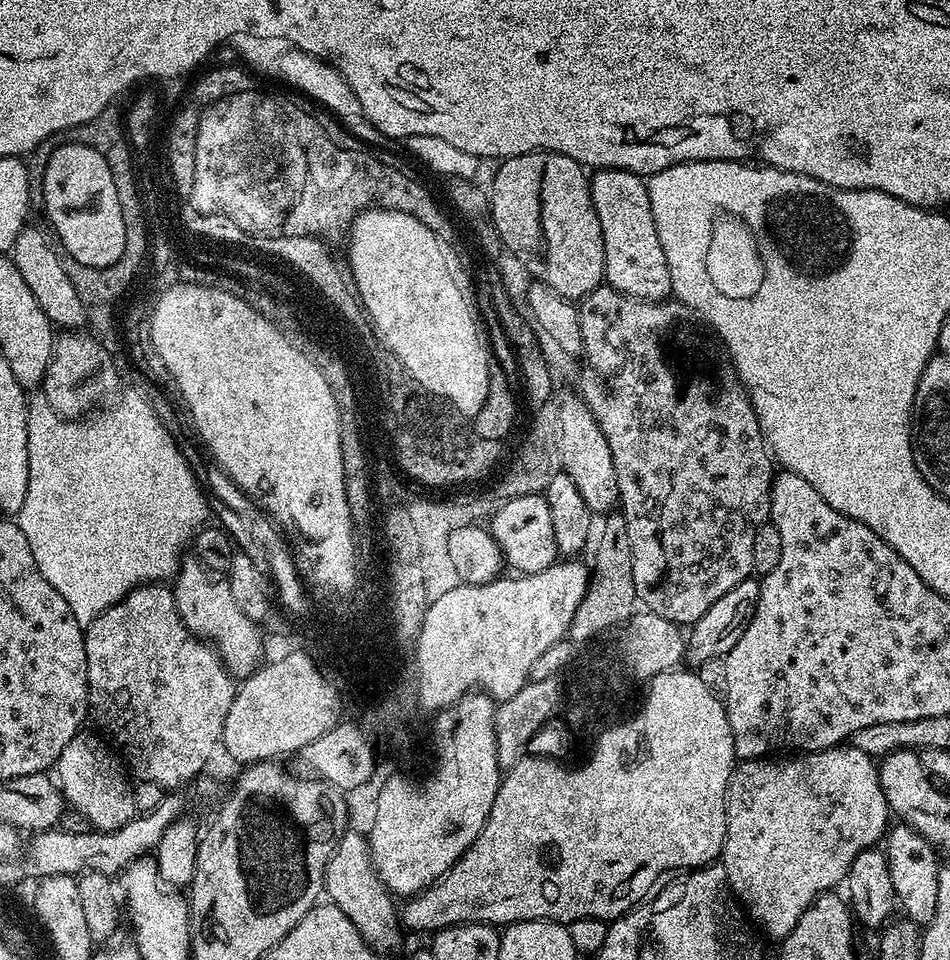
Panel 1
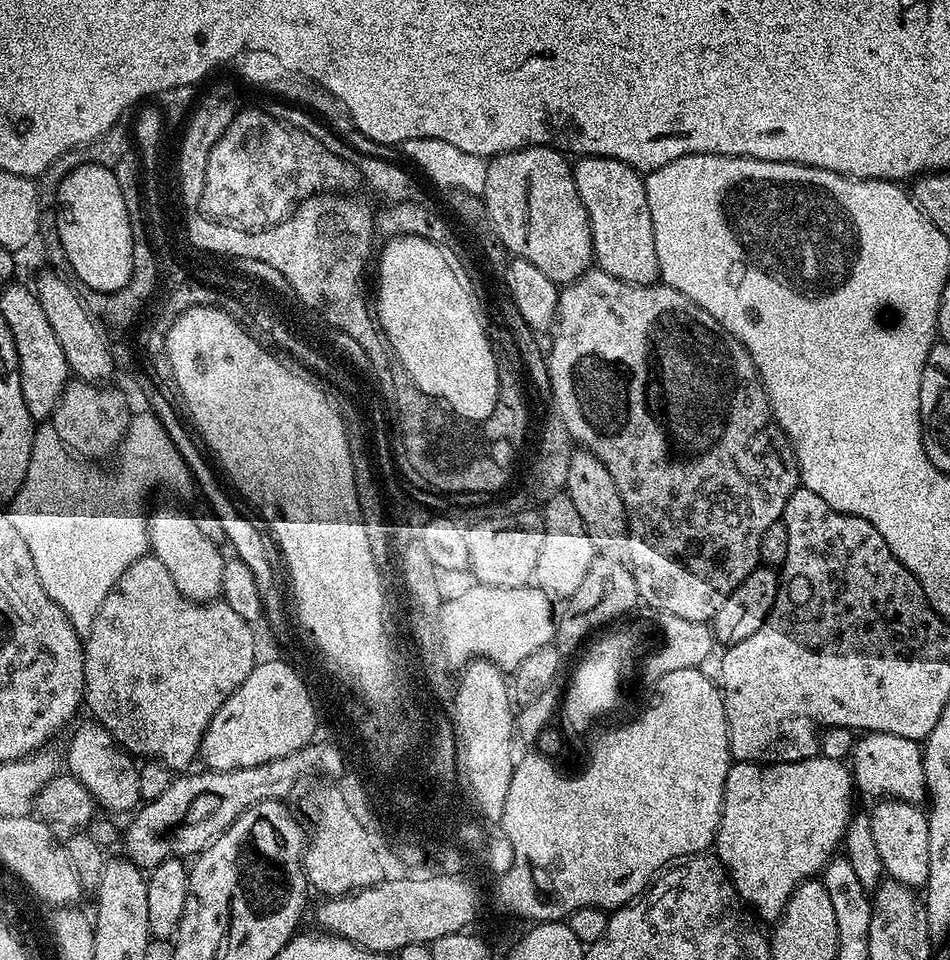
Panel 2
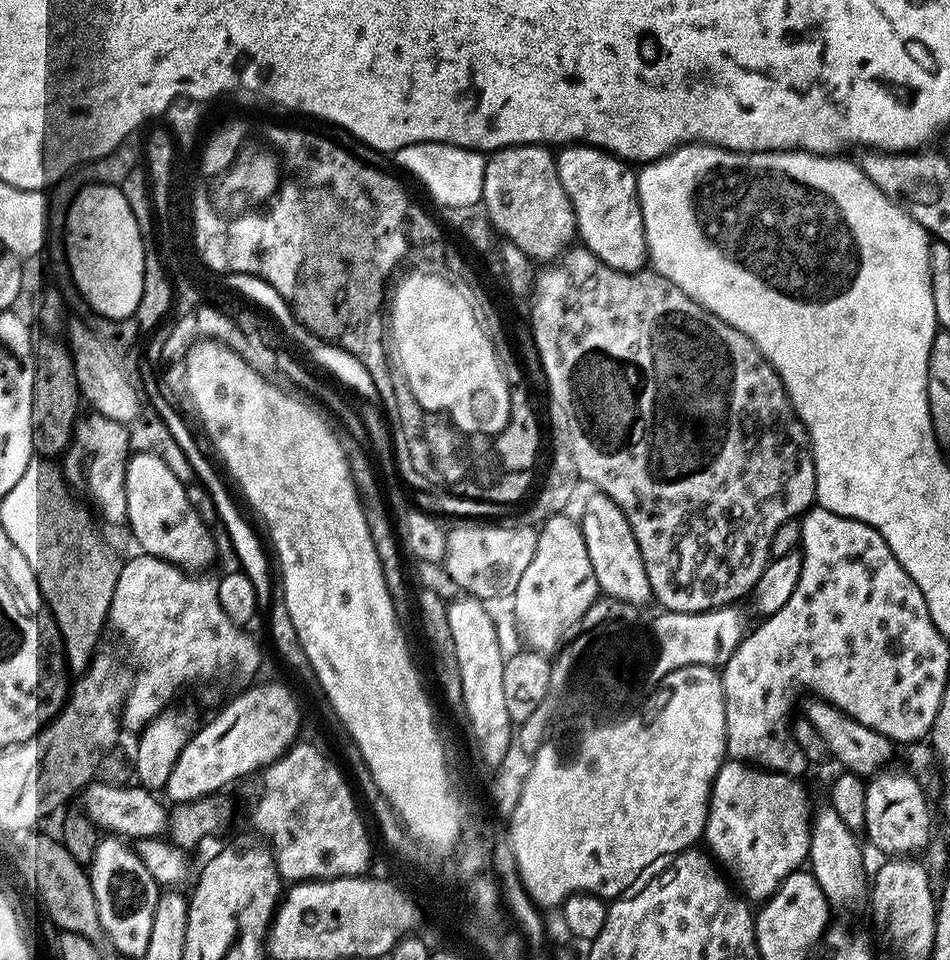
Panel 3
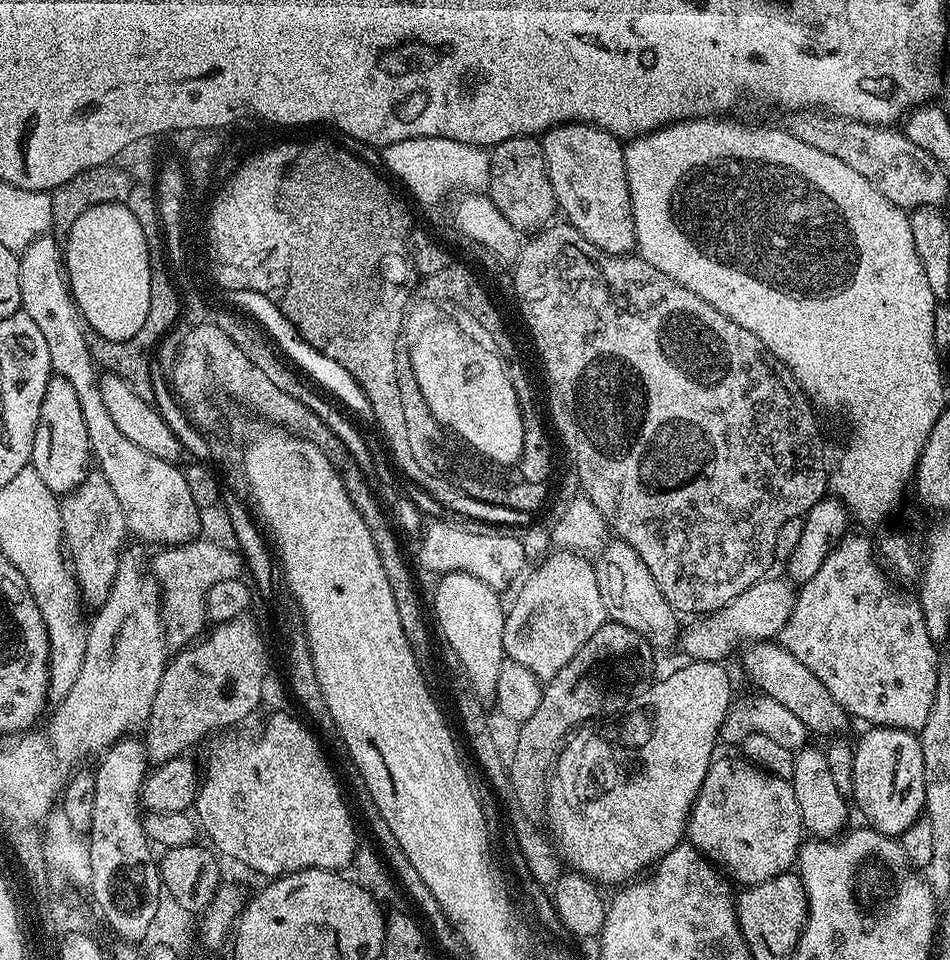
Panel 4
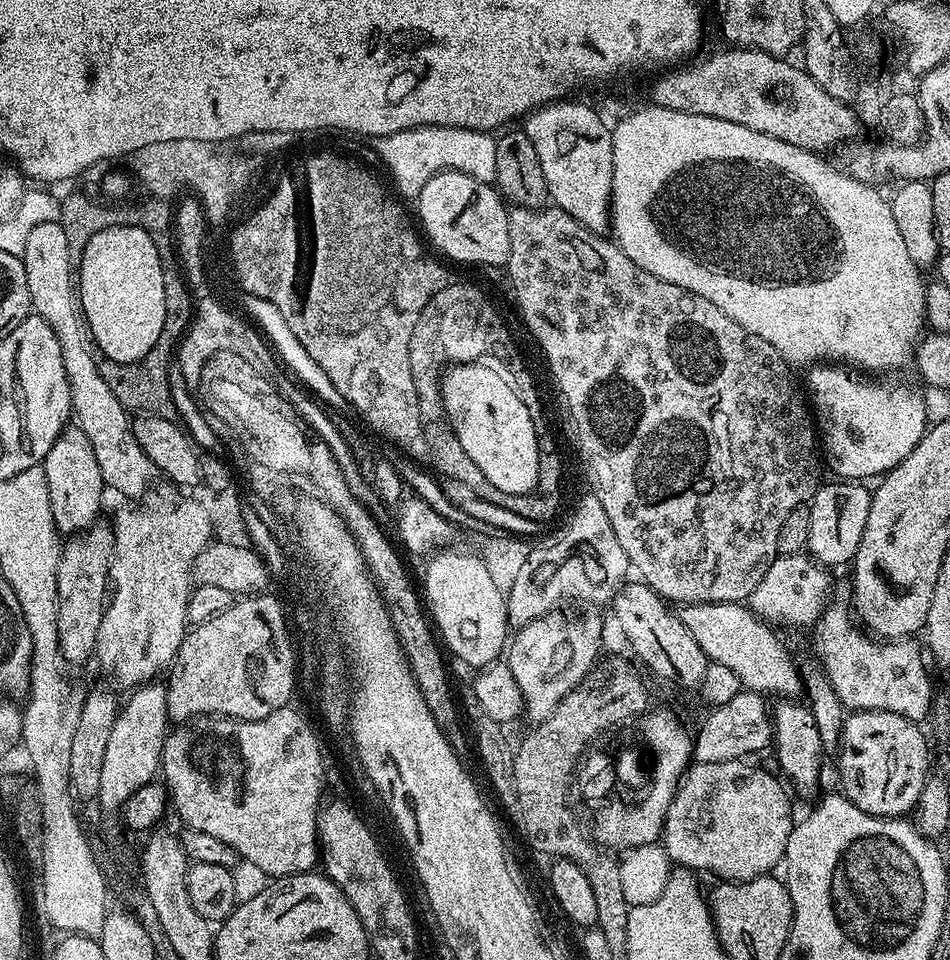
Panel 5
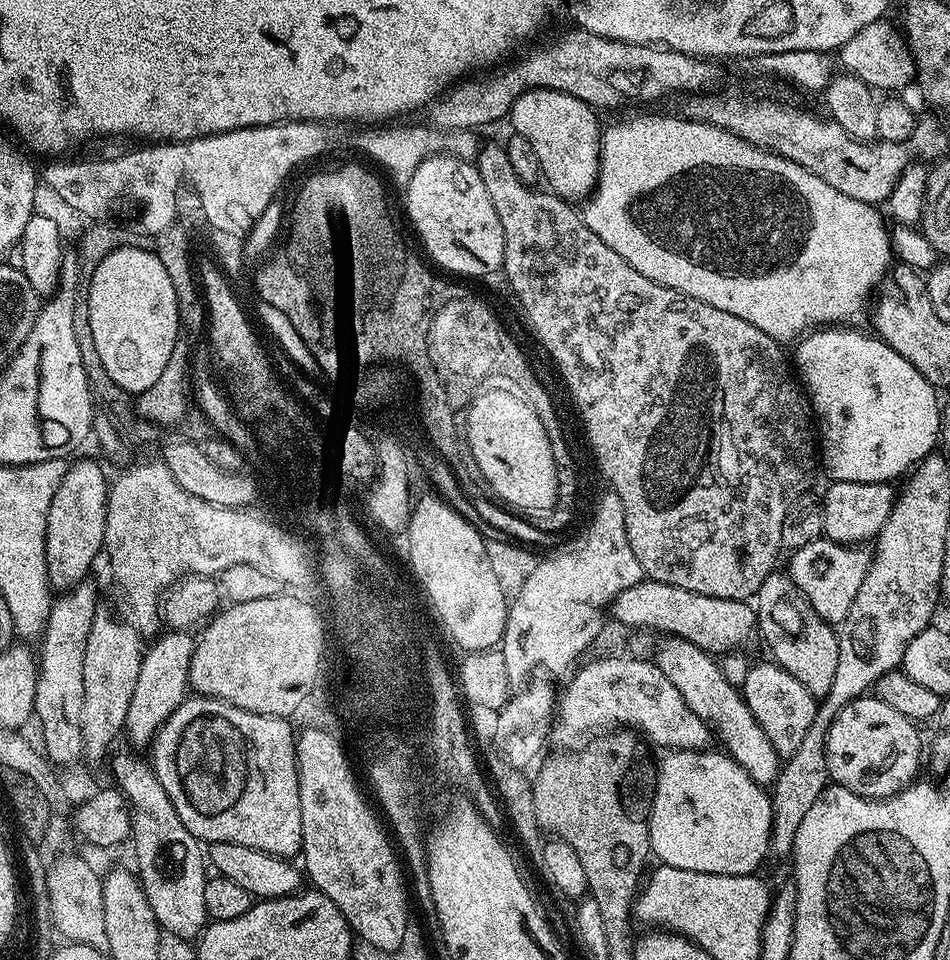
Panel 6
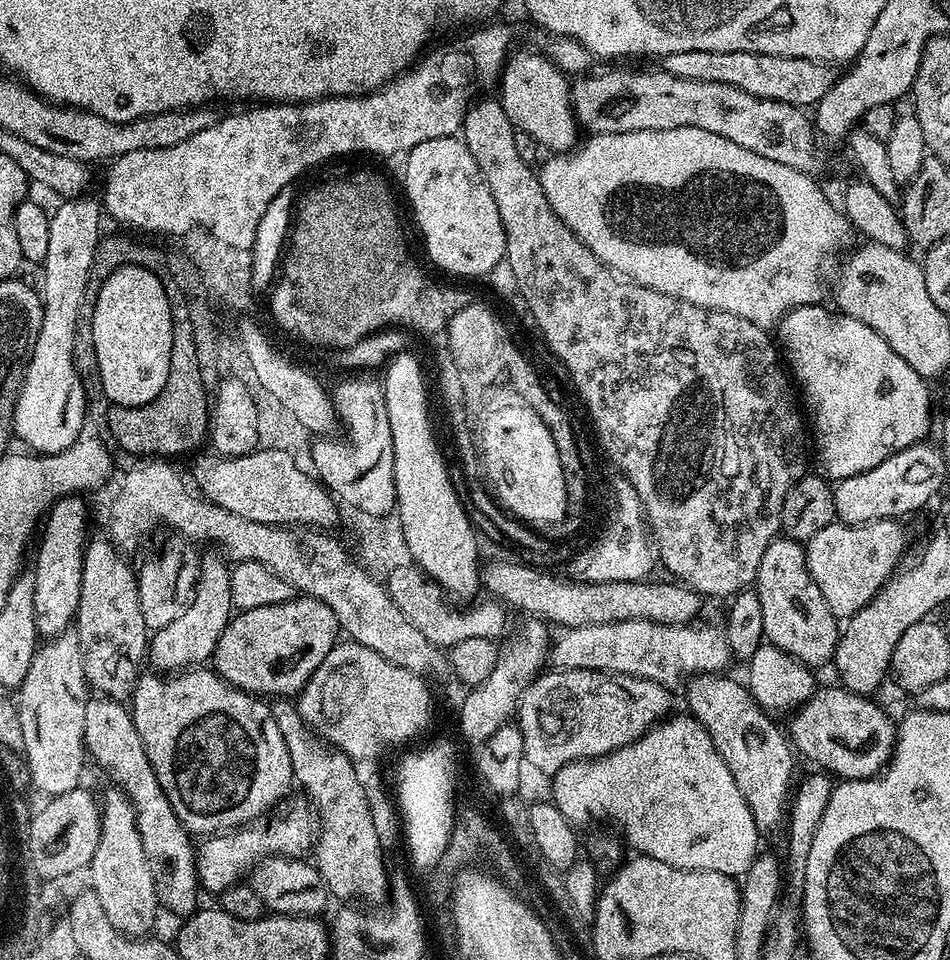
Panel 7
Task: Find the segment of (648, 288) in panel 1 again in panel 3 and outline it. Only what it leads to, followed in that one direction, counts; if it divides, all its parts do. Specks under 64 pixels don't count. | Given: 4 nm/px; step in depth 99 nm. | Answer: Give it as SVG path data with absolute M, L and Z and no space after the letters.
M569 144L555 153L558 178L562 178L562 190L570 198L570 206L574 206L574 218L578 240L588 248L606 266L623 272L639 272L649 263L646 246L646 226L642 222L642 206L638 198L636 172L625 161L603 148Z

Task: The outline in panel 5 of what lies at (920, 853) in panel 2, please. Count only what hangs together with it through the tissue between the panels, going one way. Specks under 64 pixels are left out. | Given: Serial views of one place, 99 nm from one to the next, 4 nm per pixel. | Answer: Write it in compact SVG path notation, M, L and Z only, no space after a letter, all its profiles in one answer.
M853 711L844 721L838 753L842 795L871 816L907 817L930 775L928 740L920 728L902 714Z

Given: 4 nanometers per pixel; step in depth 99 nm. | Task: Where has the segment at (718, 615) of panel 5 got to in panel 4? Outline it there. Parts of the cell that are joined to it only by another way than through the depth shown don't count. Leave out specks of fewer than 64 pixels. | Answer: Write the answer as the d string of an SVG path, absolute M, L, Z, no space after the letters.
M756 642L745 647L744 672L752 679L752 684L757 693L774 698L781 706L787 706L791 712L802 721L809 733L816 732L823 738L836 738L848 728L850 717L846 709L838 706L834 698L830 698L830 690L818 682L818 678L794 654L781 647L778 642Z

